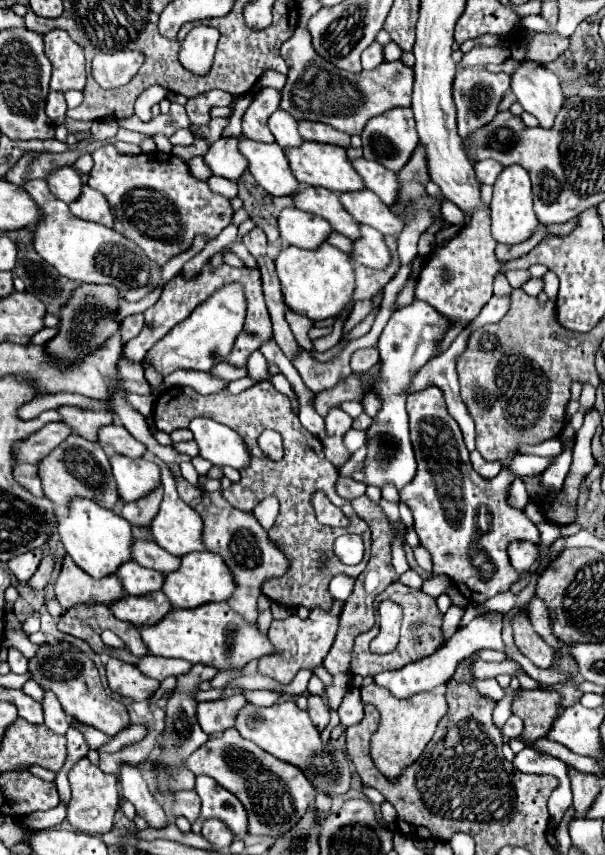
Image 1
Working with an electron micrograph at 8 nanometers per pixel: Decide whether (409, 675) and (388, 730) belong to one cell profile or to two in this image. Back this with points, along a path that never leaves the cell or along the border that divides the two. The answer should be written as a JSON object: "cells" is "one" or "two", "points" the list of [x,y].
{"cells":"two","points":[[374,683],[387,688],[398,698],[409,698],[418,694],[418,692],[428,691],[440,684],[447,683]]}

